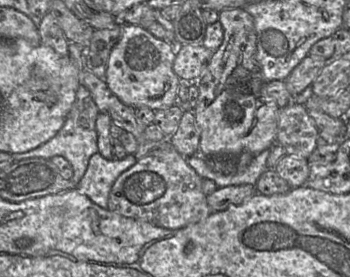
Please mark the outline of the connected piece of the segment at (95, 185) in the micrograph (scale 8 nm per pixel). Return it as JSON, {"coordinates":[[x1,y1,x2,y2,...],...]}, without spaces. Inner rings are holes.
{"coordinates":[[97,152,89,159,86,172,76,189,80,194,89,197,93,203,107,209,114,181,136,162,134,154,129,154,121,160,108,160]]}

